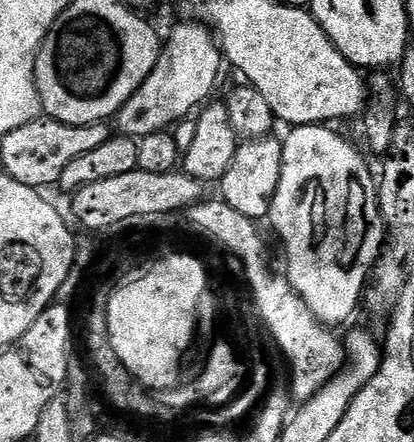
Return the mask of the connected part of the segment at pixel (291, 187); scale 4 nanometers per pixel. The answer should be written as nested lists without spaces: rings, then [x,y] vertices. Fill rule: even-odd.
[[[319,124],[316,126],[295,126],[289,132],[290,135],[282,142],[282,167],[280,168],[280,184],[274,193],[274,199],[270,205],[268,222],[274,225],[274,230],[278,233],[278,238],[282,241],[282,246],[286,249],[286,254],[290,257],[290,271],[288,277],[290,286],[294,293],[302,298],[303,304],[318,317],[319,322],[330,328],[338,328],[341,322],[346,322],[354,314],[354,309],[359,309],[364,298],[366,284],[370,280],[370,272],[374,265],[378,263],[379,256],[382,255],[382,243],[384,241],[384,227],[382,219],[378,213],[378,188],[375,175],[370,175],[370,166],[362,159],[362,154],[346,138],[341,138],[336,131],[330,130],[329,125]]]

